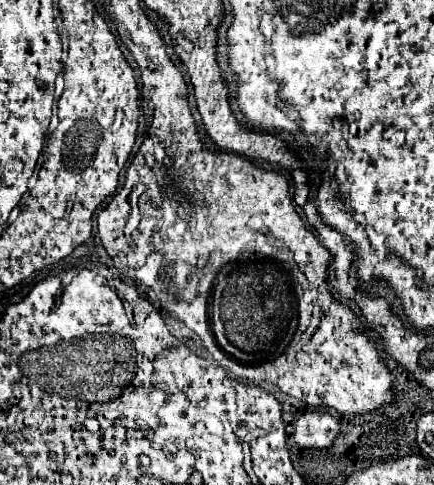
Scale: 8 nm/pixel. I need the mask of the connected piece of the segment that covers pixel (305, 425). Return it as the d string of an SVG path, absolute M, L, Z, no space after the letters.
M317 411L299 417L297 431L293 437L301 447L323 449L333 443L337 433L339 433L339 421L325 411Z

